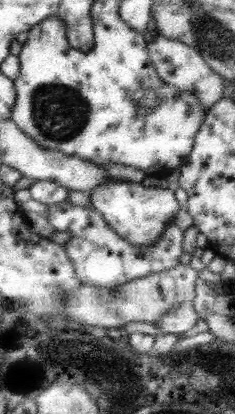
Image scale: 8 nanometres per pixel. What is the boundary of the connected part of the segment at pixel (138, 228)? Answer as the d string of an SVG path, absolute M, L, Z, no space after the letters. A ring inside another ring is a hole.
M116 178L95 188L90 198L93 209L102 215L104 222L123 241L144 252L153 250L164 231L175 223L175 217L182 208L171 189L147 187L141 183Z

